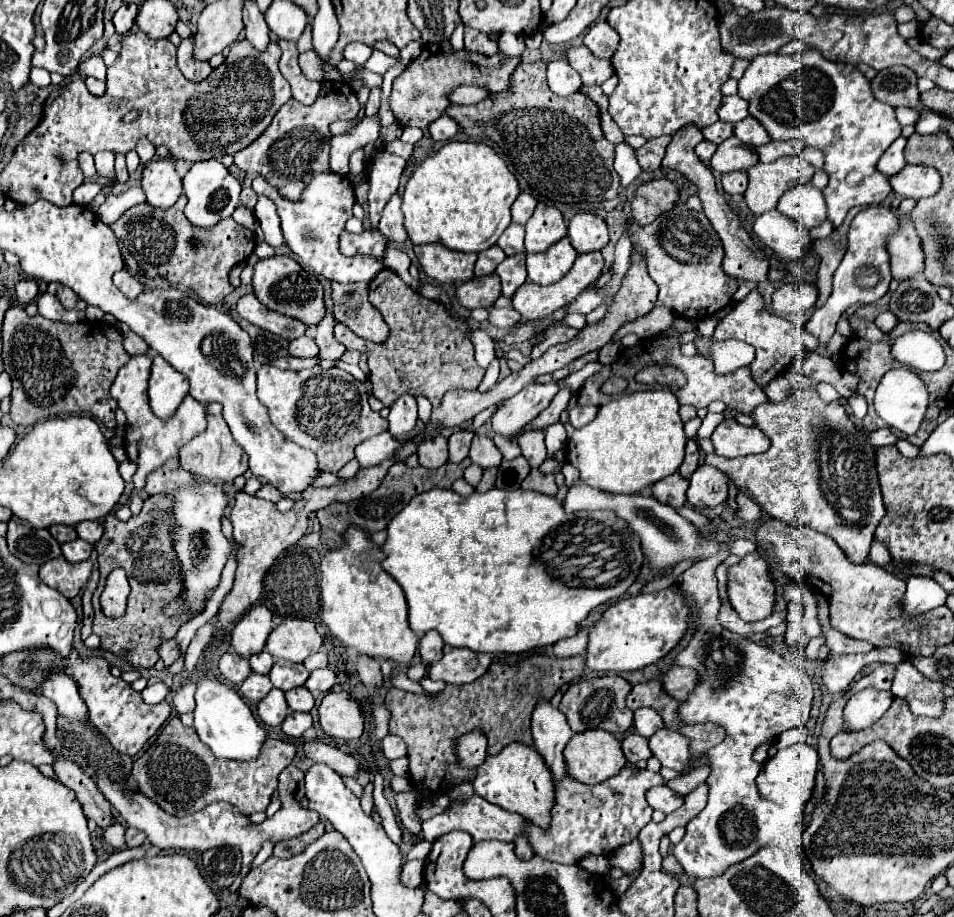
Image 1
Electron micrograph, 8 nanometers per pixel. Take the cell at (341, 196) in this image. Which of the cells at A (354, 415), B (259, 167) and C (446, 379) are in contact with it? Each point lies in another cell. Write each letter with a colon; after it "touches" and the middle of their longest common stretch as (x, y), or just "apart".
A: apart
B: touches (279, 189)
C: touches (376, 274)

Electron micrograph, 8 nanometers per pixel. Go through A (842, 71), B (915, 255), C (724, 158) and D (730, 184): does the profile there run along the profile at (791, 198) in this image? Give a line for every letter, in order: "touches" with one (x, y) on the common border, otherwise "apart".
A: touches (825, 203)
B: apart
C: apart
D: apart

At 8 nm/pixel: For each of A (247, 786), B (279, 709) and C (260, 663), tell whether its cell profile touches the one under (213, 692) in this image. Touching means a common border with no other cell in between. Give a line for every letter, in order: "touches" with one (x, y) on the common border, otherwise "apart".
A: touches (227, 758)
B: touches (256, 718)
C: apart

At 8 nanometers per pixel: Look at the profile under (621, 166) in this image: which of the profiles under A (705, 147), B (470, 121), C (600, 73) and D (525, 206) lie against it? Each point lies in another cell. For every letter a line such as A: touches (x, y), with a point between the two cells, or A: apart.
A: apart
B: touches (614, 168)
C: apart
D: apart

